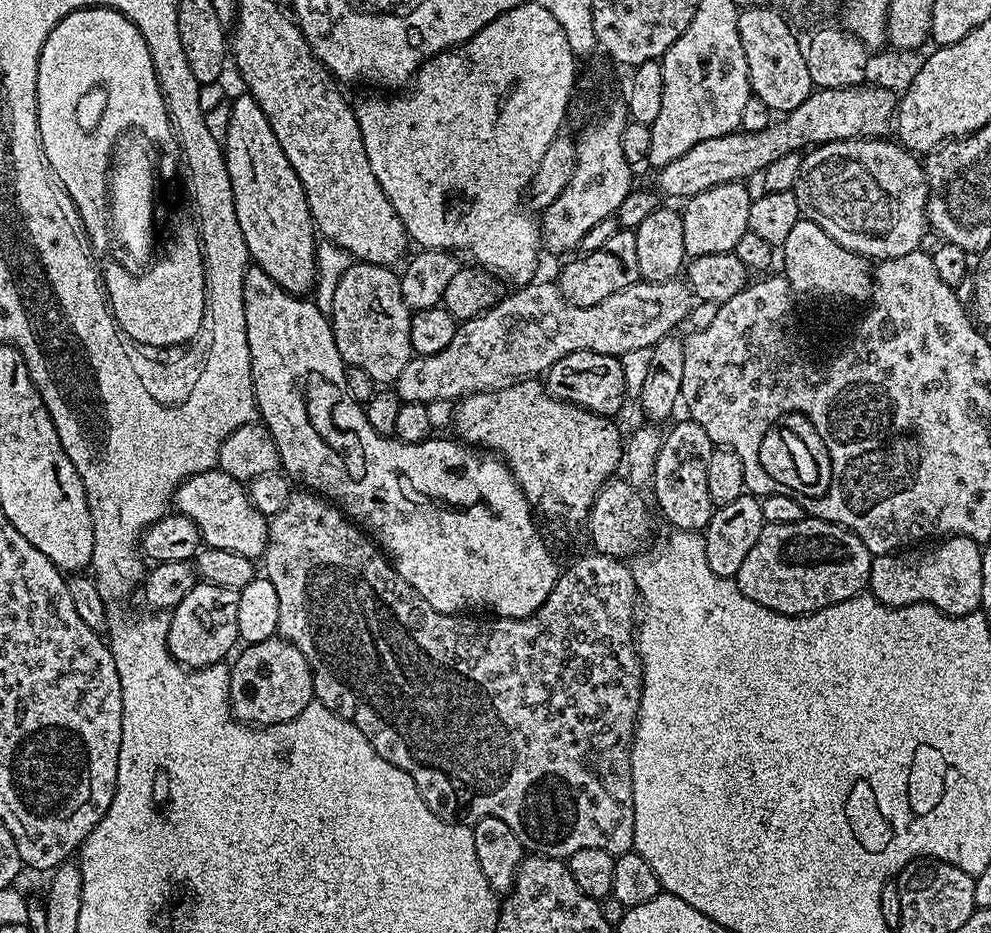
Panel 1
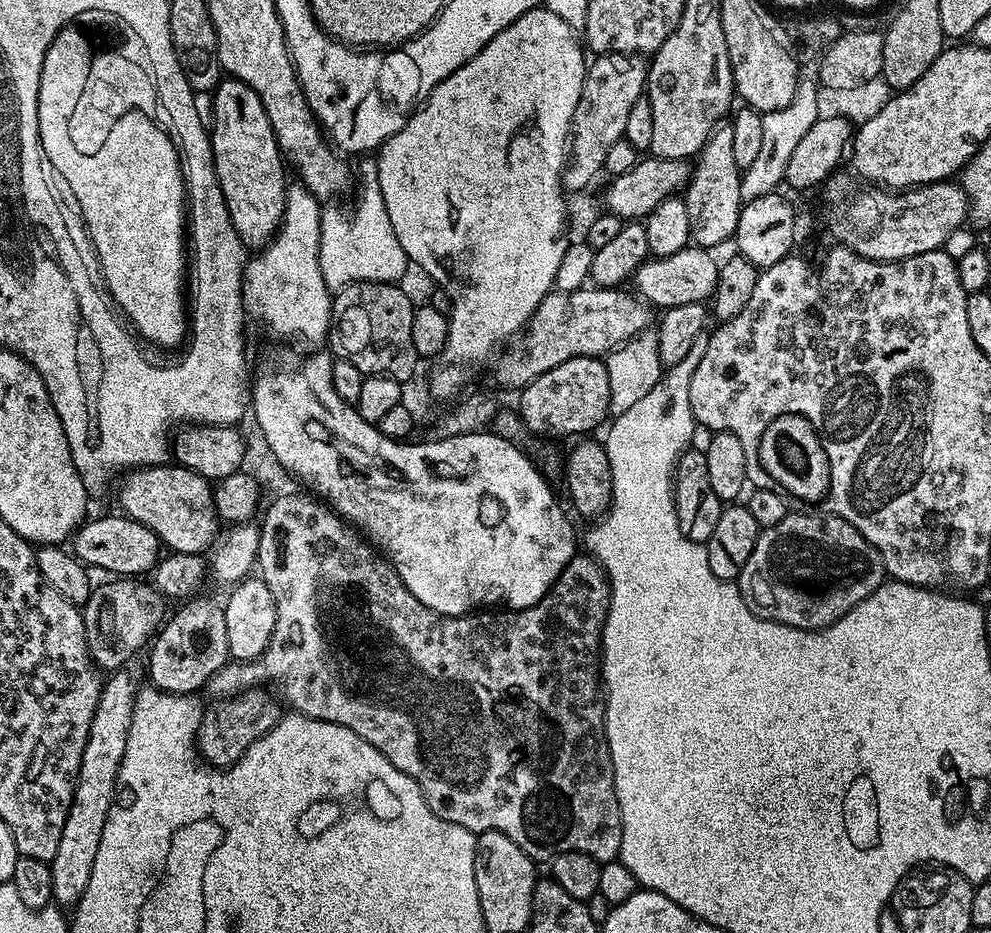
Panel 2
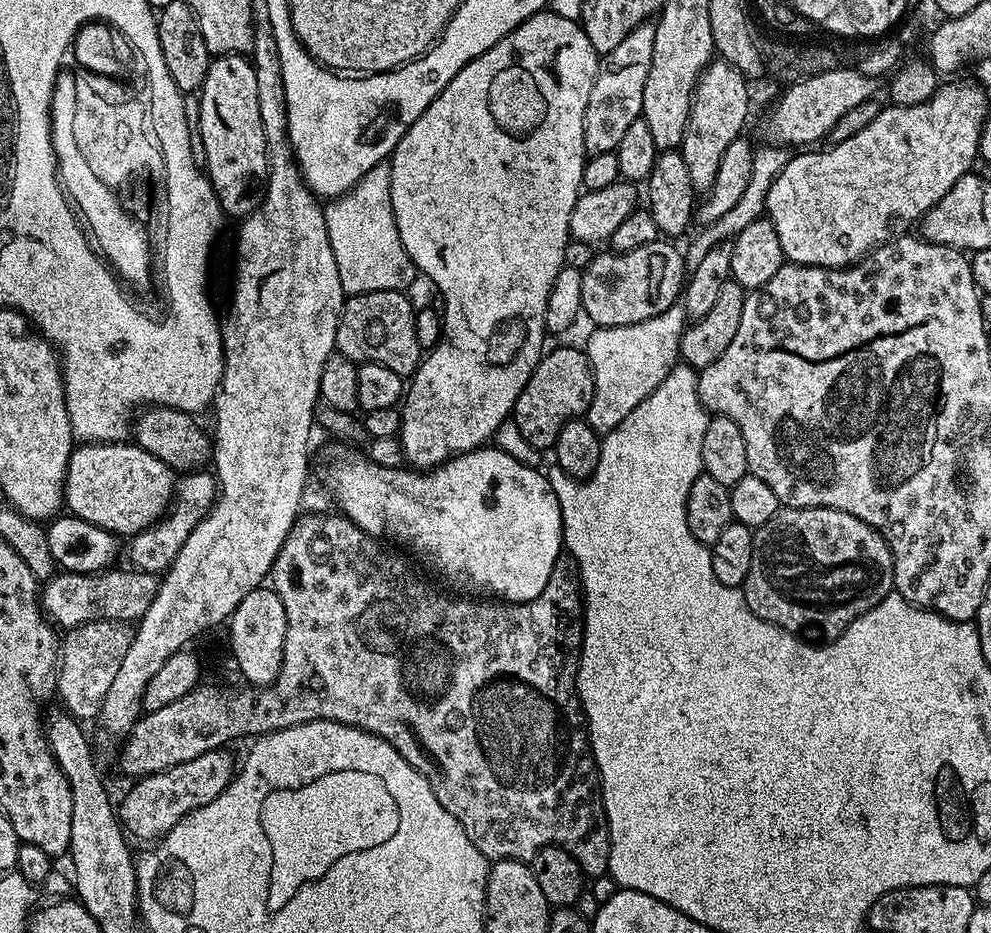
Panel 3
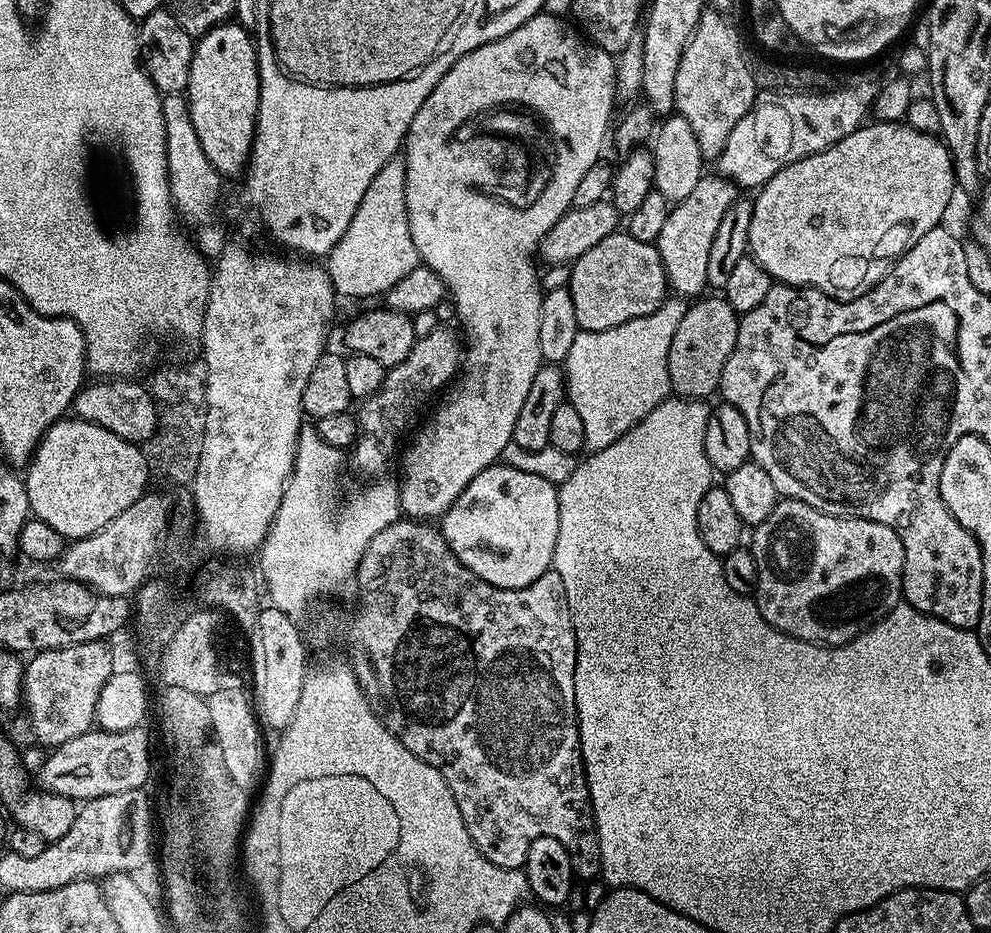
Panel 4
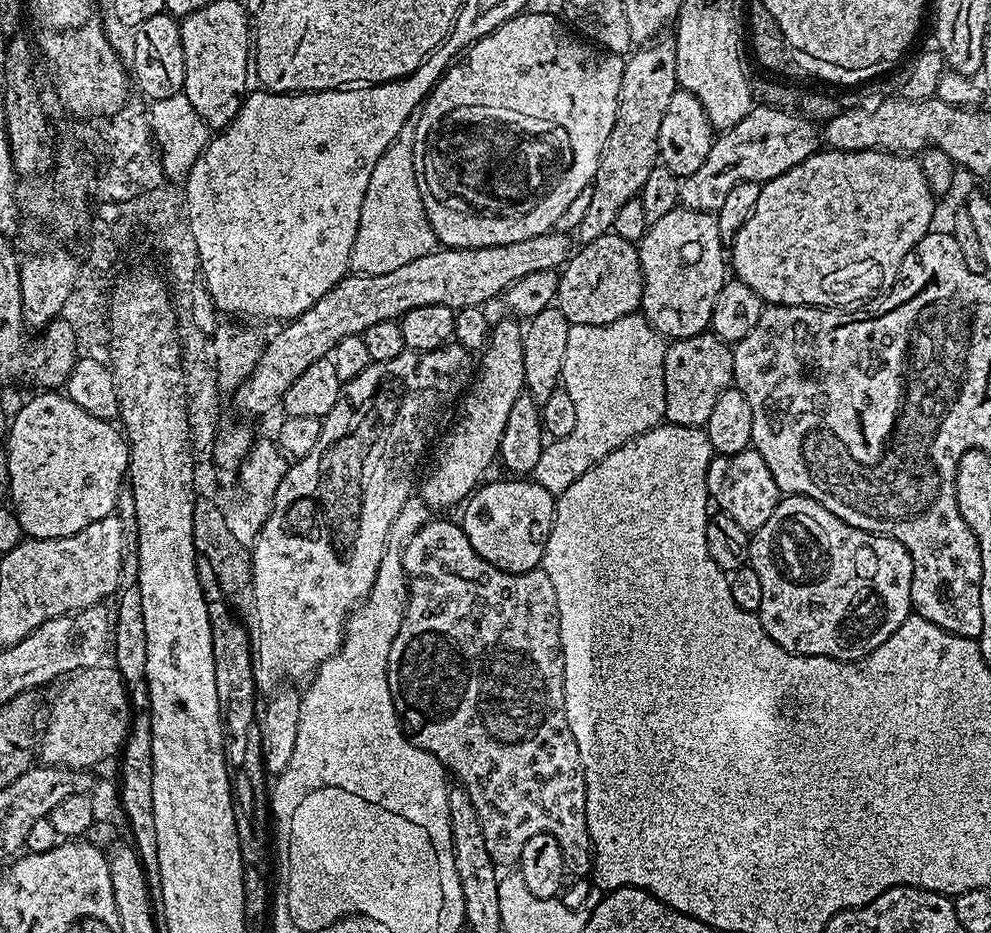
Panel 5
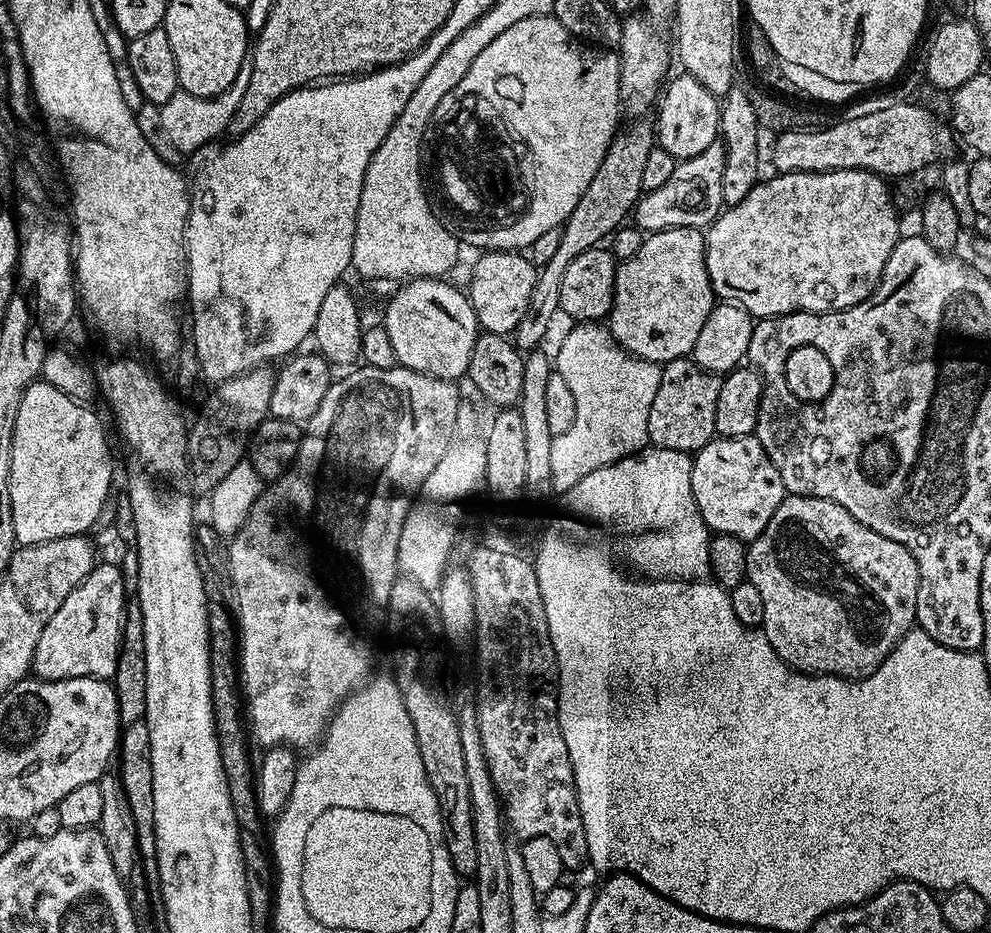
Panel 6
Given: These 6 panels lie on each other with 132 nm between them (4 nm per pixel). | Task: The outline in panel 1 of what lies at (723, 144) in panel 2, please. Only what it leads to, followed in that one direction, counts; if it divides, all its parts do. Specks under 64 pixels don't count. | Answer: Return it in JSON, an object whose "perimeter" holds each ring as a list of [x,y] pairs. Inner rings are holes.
{"perimeter":[[[743,183],[719,184],[702,194],[691,197],[682,208],[682,242],[685,257],[705,256],[731,252],[738,246],[738,238],[749,232],[750,206],[753,193],[744,189]],[[685,207],[685,208],[684,208]]]}

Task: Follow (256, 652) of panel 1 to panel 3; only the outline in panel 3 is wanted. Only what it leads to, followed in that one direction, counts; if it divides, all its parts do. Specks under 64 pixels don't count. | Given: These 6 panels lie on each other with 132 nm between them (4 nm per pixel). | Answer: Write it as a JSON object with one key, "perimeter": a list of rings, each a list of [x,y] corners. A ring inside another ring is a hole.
{"perimeter":[[[227,747],[215,748],[206,754],[198,754],[198,758],[190,758],[190,762],[182,762],[164,772],[137,779],[133,783],[136,785],[125,794],[124,801],[118,804],[118,819],[123,831],[133,841],[155,842],[186,814],[206,806],[206,802],[214,802],[214,798],[226,790],[238,768],[238,760],[228,751]]]}

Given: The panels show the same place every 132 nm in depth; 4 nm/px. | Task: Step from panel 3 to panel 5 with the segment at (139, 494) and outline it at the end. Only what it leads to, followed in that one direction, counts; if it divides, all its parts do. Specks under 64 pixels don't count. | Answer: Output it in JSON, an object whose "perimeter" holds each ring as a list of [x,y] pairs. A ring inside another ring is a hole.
{"perimeter":[[[44,390],[36,395],[40,396],[26,401],[17,412],[15,409],[6,437],[10,507],[16,513],[25,537],[34,540],[66,538],[70,534],[78,534],[78,530],[86,530],[90,522],[117,511],[120,487],[125,487],[128,474],[128,441],[115,423],[86,414],[86,410],[66,394]]]}

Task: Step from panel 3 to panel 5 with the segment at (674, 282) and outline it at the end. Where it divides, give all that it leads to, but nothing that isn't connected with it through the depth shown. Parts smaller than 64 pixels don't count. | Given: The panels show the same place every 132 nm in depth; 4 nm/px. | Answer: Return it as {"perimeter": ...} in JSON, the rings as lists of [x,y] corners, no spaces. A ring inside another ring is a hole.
{"perimeter":[[[609,231],[583,245],[564,265],[555,303],[571,325],[606,326],[610,322],[618,322],[618,318],[633,315],[640,308],[643,293],[644,275],[639,247],[633,241]]]}

